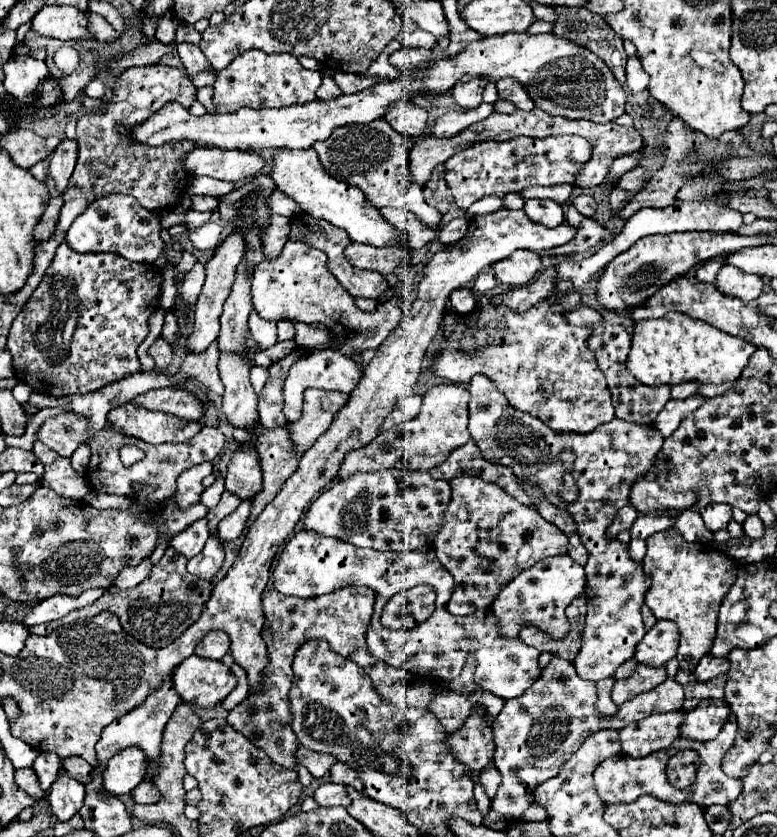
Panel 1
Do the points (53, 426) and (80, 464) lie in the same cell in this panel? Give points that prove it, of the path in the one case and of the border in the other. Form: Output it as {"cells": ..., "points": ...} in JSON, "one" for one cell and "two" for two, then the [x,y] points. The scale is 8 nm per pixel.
{"cells":"two","points":[[70,457],[81,447],[81,444],[83,442],[86,442]]}

